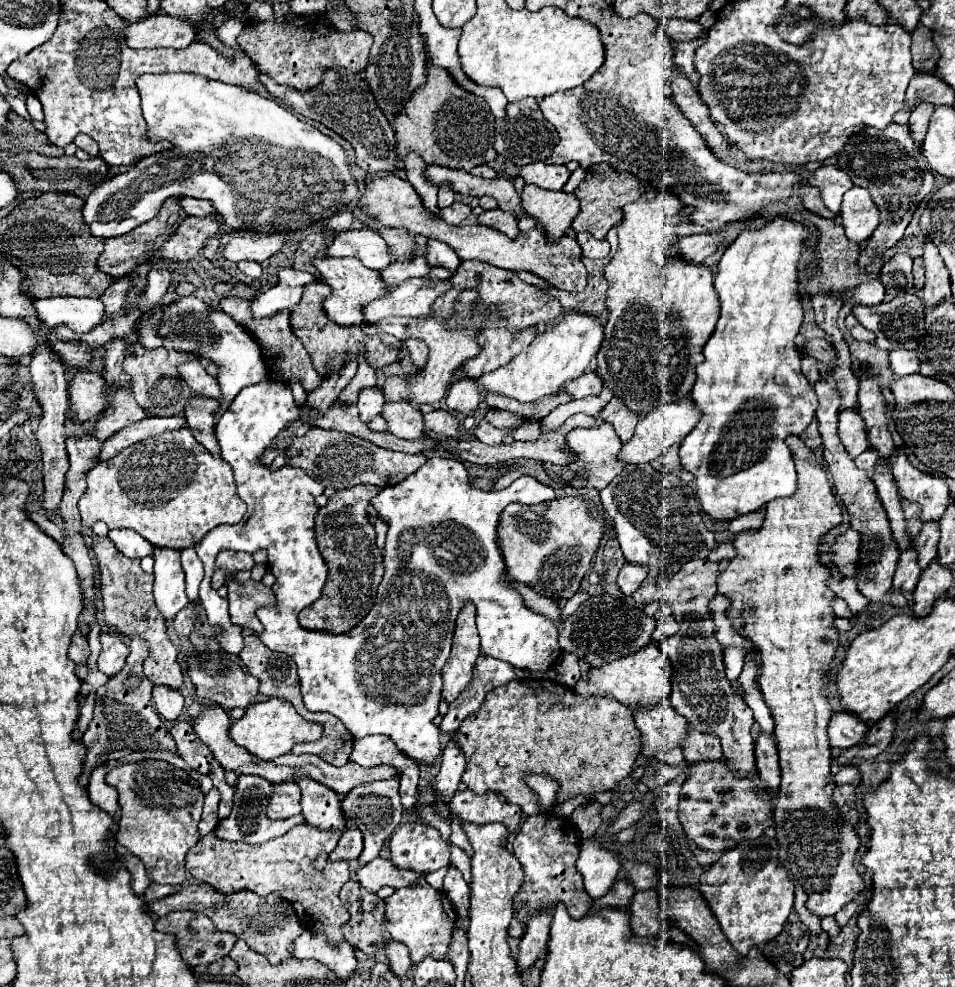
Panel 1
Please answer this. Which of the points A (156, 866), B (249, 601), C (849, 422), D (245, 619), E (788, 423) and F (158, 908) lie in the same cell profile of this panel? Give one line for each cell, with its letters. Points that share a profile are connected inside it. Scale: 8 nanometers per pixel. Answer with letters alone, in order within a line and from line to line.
A
B D
C
E
F

